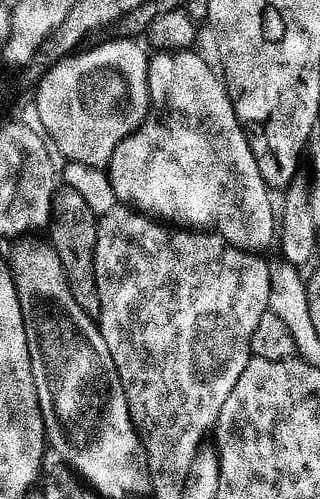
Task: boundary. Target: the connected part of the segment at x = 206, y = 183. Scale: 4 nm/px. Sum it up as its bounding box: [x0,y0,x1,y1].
[107,51,275,251]

